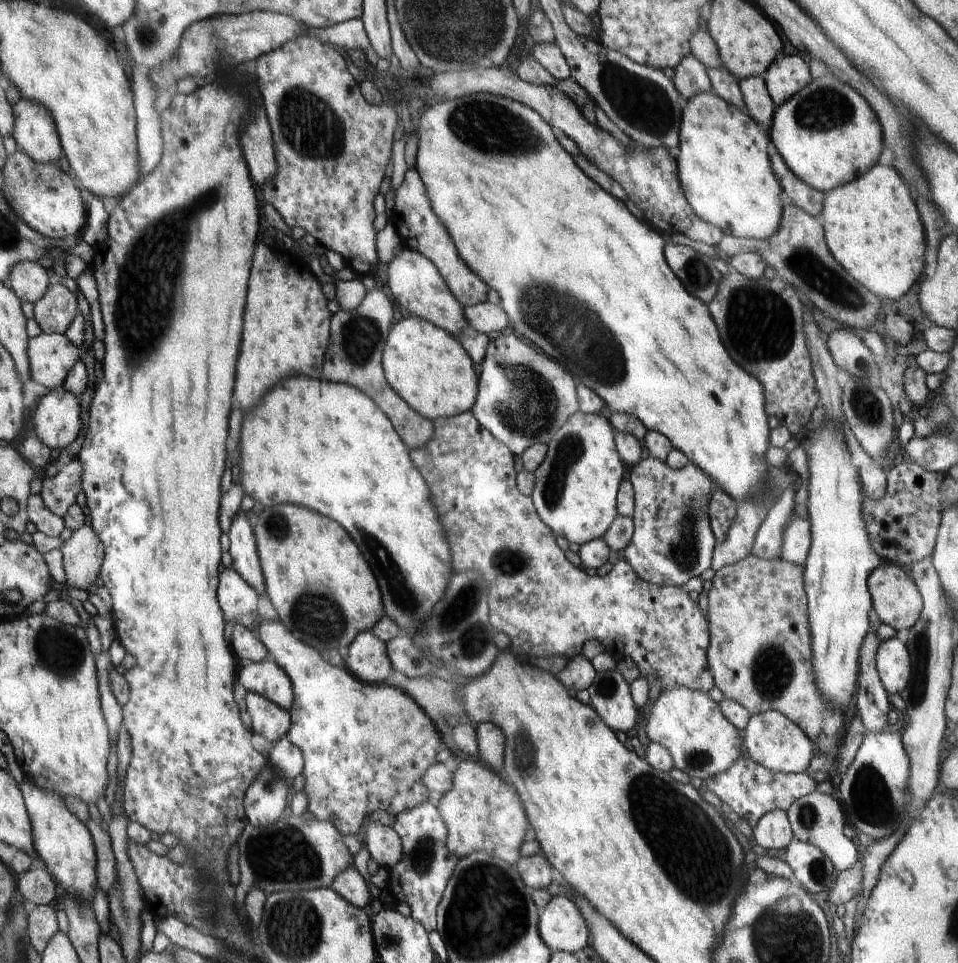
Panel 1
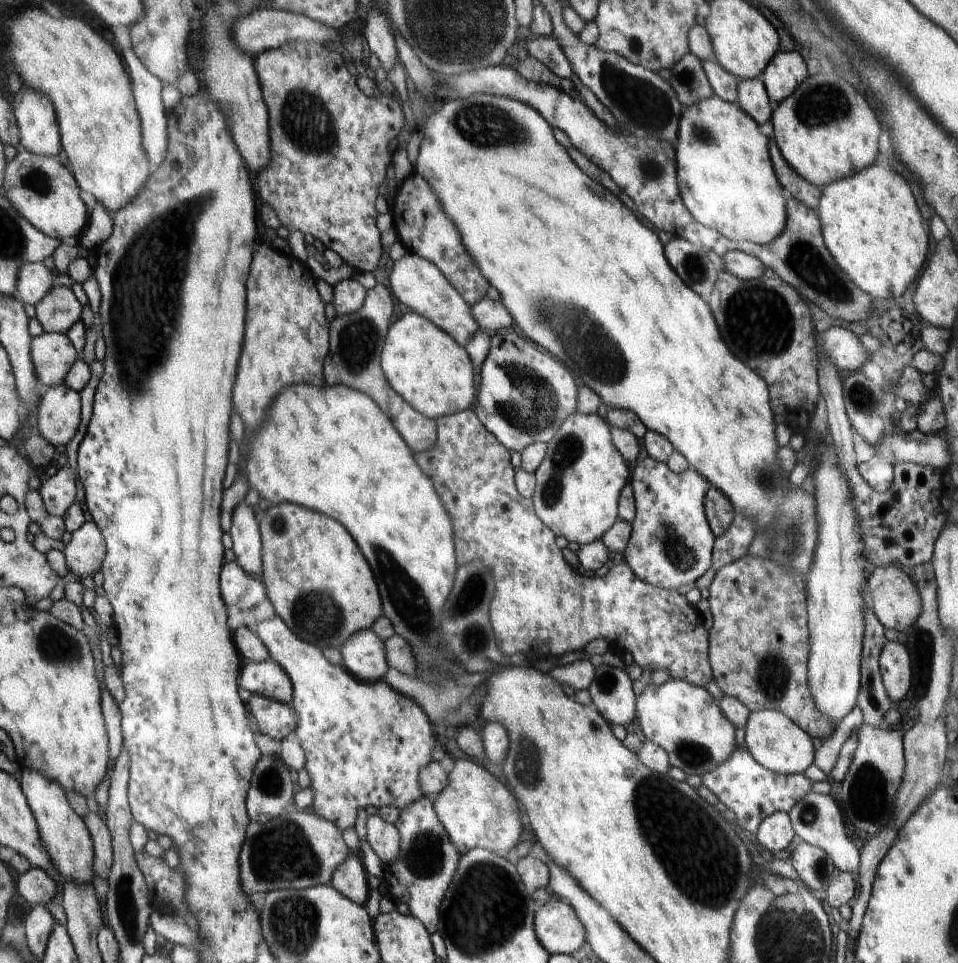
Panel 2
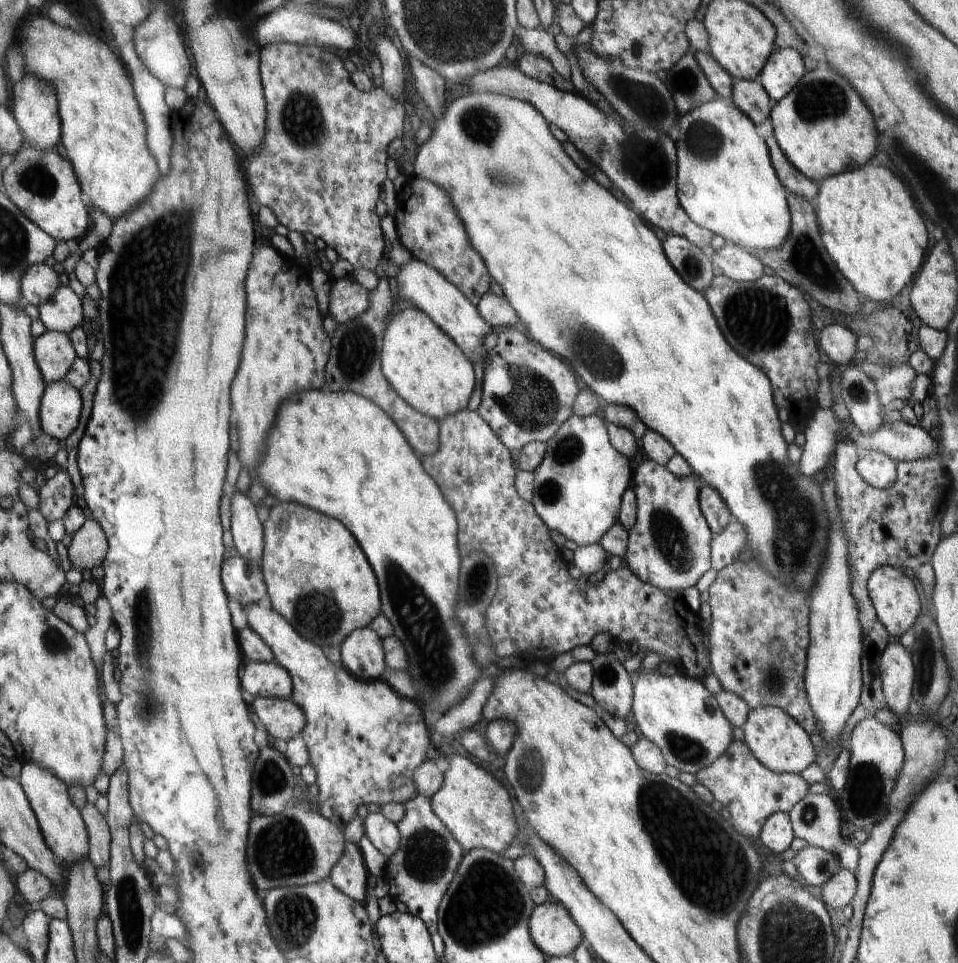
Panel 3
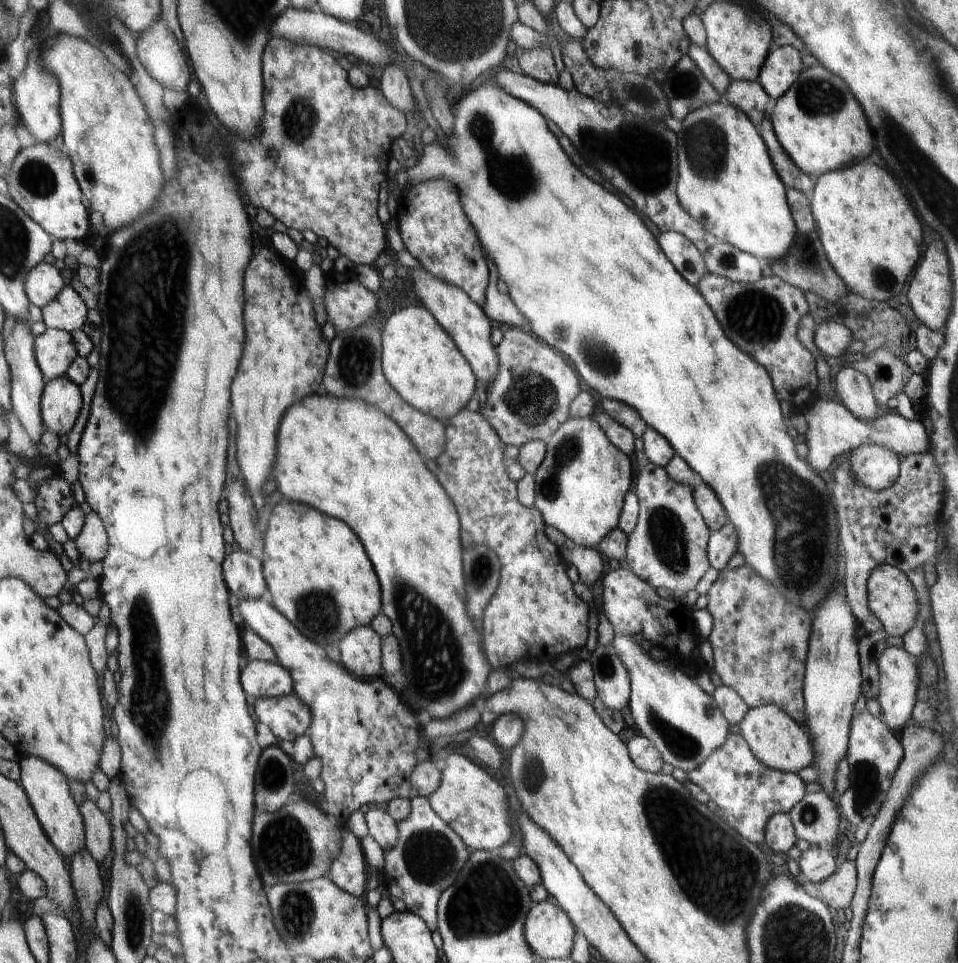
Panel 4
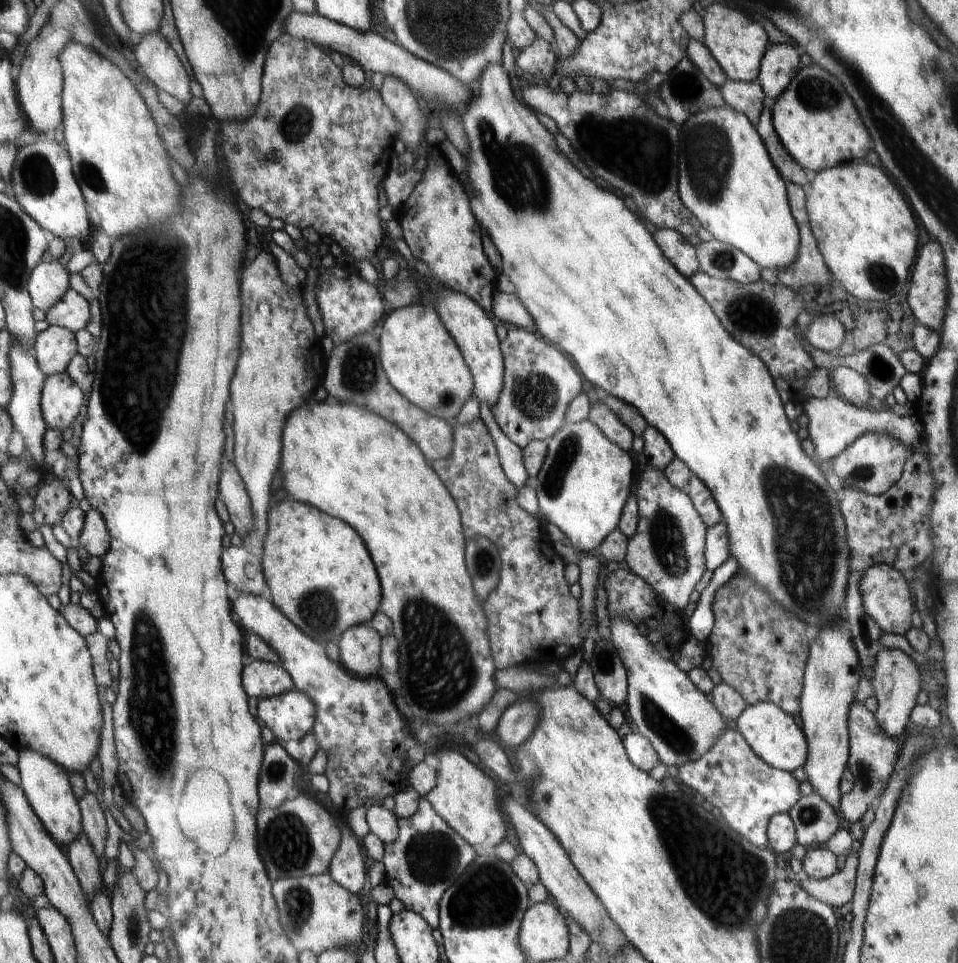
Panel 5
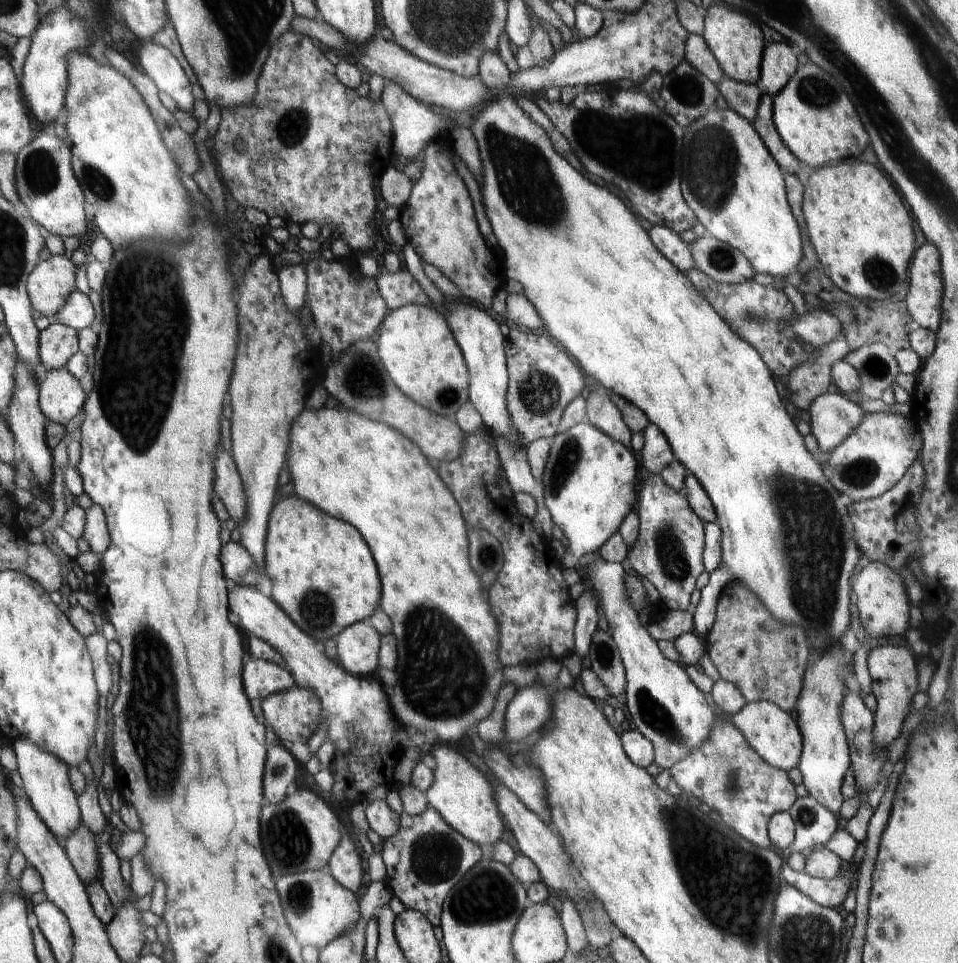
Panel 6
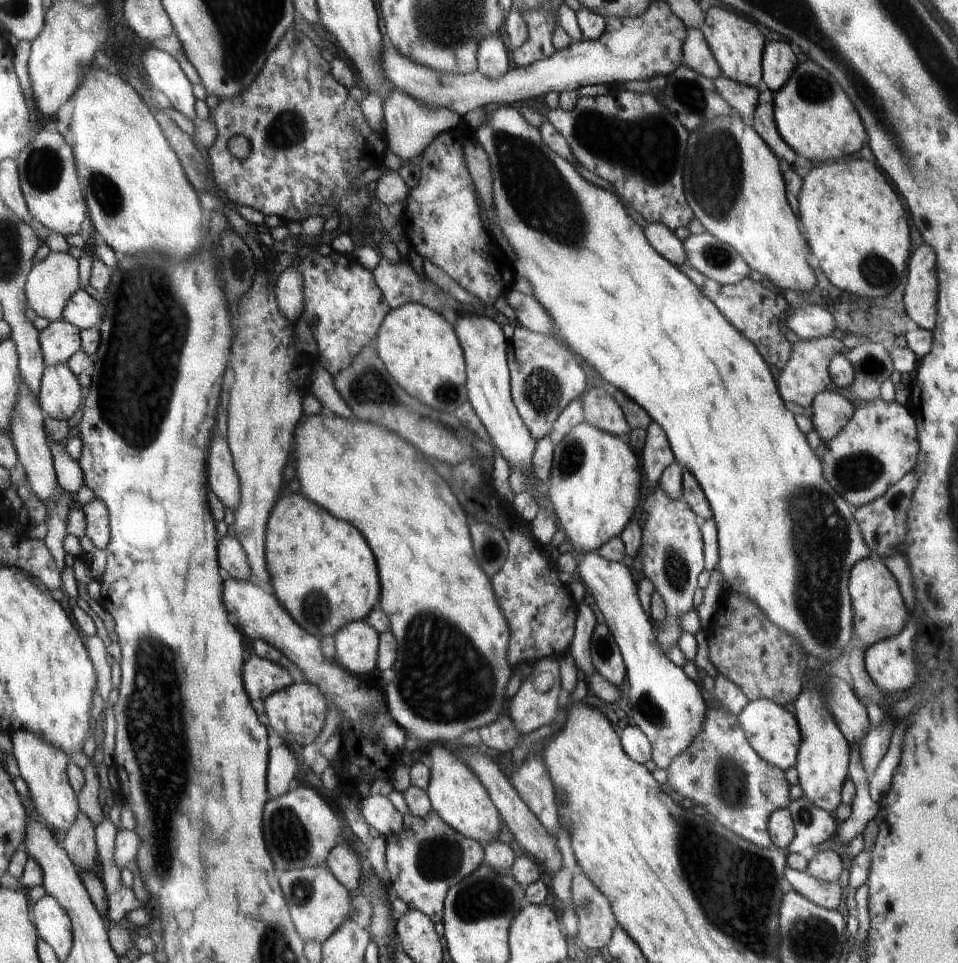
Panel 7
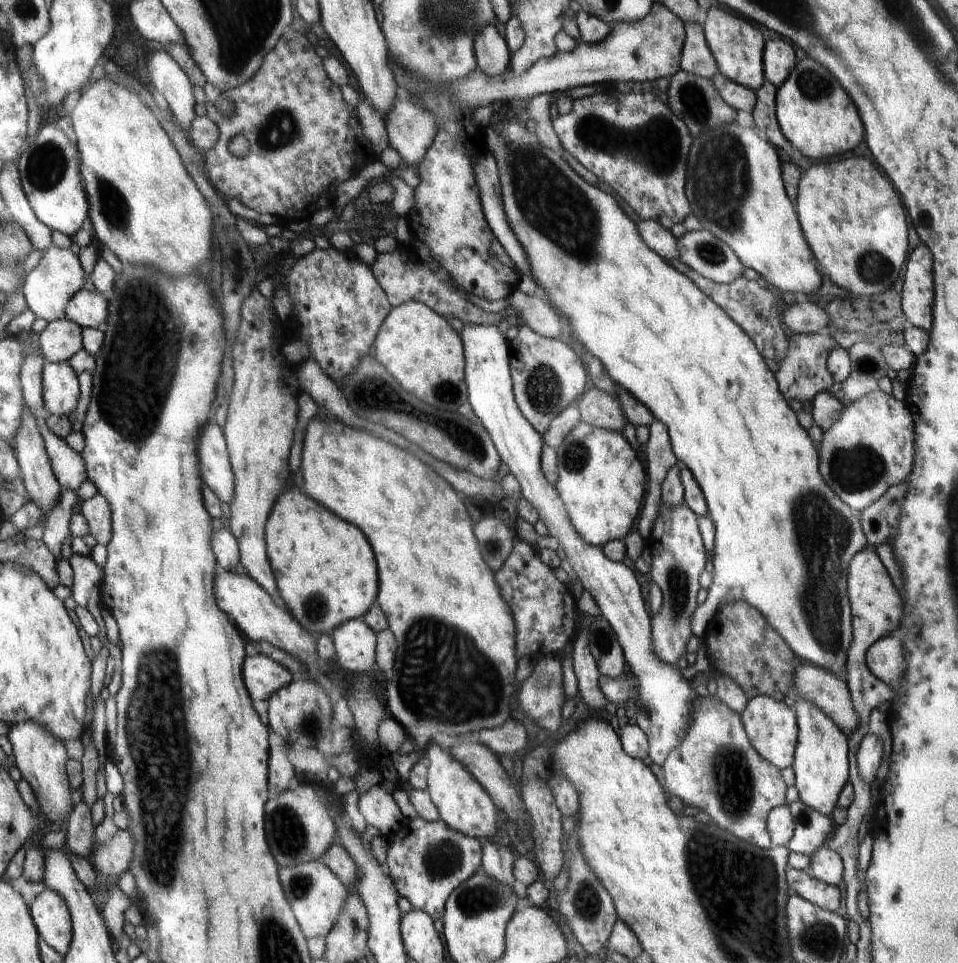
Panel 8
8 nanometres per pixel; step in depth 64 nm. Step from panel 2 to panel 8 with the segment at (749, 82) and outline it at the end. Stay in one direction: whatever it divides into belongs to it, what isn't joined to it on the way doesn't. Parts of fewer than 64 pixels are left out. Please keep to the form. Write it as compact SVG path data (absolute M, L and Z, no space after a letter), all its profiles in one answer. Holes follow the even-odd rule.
M720 71L716 73L712 81L717 93L728 106L739 112L744 119L748 120L752 116L756 106L755 91L726 78Z

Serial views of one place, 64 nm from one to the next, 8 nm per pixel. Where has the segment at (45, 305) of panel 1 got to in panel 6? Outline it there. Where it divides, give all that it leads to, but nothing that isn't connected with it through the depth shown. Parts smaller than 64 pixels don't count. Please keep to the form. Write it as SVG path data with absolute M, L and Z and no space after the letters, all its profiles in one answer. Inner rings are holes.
M76 289L70 295L67 304L53 320L60 322L60 324L66 323L66 326L81 331L93 328L96 324L96 318L98 318L98 312L96 312L96 306L94 306L92 298Z

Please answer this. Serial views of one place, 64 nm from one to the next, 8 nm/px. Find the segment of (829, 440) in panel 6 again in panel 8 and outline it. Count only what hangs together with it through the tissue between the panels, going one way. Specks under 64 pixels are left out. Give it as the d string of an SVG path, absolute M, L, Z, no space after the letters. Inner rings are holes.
M836 390L819 392L812 404L813 422L816 423L822 432L828 432L832 428L832 424L838 422L838 418L842 416L842 412L846 410L846 402L843 403L842 397Z

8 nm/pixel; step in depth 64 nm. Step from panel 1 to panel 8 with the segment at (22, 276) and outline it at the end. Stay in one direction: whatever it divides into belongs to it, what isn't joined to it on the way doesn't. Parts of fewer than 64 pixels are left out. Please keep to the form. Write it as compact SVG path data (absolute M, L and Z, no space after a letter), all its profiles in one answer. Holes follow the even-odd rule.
M52 247L45 252L40 264L29 272L23 291L29 308L48 323L59 321L68 317L68 309L73 298L86 286L86 270L82 258L74 250L62 250Z

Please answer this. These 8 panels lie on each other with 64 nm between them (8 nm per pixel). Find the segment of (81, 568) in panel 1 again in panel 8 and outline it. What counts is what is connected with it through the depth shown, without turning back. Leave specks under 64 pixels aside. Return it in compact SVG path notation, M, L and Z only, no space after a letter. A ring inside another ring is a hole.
M105 494L97 495L82 502L81 512L90 523L90 534L100 544L109 546L114 540L114 511Z

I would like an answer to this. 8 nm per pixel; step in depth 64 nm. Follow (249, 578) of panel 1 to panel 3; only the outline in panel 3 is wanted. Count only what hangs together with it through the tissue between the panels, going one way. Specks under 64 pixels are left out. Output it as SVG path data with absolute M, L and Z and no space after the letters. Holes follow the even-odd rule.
M240 490L234 492L232 533L238 547L237 554L260 565L264 558L265 539L264 524L258 519L257 507L258 504L252 503L247 494L242 494Z

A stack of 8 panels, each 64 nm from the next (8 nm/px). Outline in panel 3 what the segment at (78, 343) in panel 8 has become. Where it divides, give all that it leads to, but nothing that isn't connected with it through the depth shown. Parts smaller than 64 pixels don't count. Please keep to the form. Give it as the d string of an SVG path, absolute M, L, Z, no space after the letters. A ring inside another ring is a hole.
M47 330L35 344L36 358L47 383L68 378L79 354L71 334Z

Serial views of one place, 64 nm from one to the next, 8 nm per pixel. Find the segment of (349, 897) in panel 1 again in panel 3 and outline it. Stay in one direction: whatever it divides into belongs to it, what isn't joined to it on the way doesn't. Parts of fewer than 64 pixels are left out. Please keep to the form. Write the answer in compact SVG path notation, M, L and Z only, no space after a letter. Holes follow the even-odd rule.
M346 840L344 858L334 866L328 880L342 894L346 894L356 902L362 902L366 900L370 891L367 886L369 876L360 847Z

